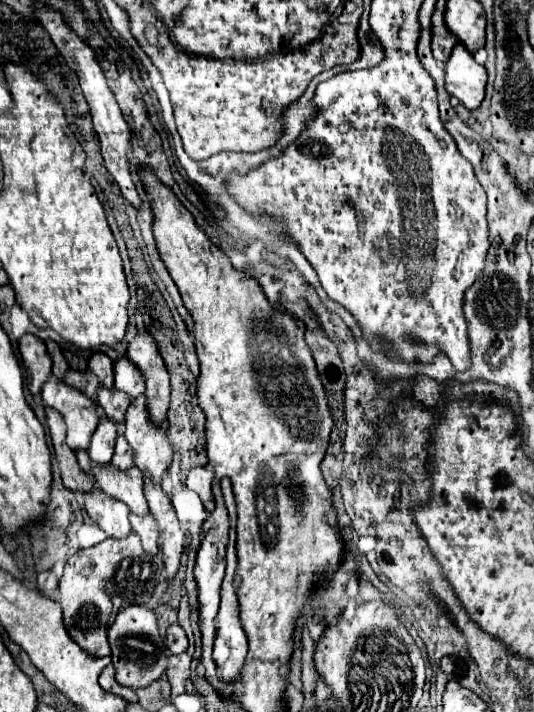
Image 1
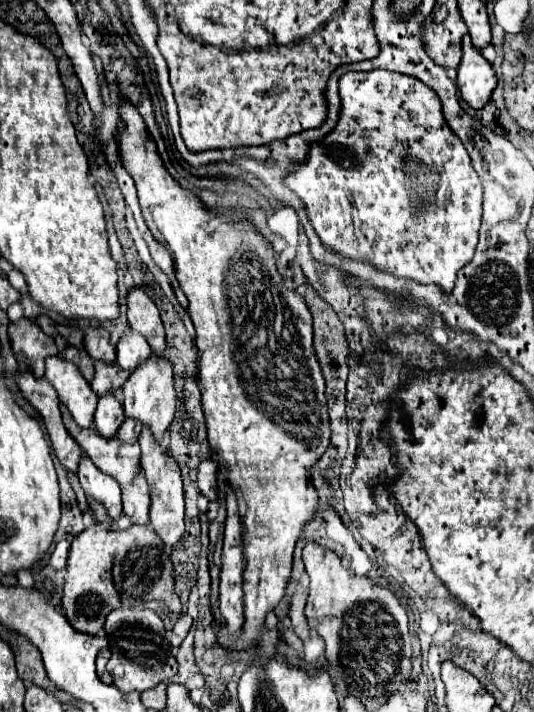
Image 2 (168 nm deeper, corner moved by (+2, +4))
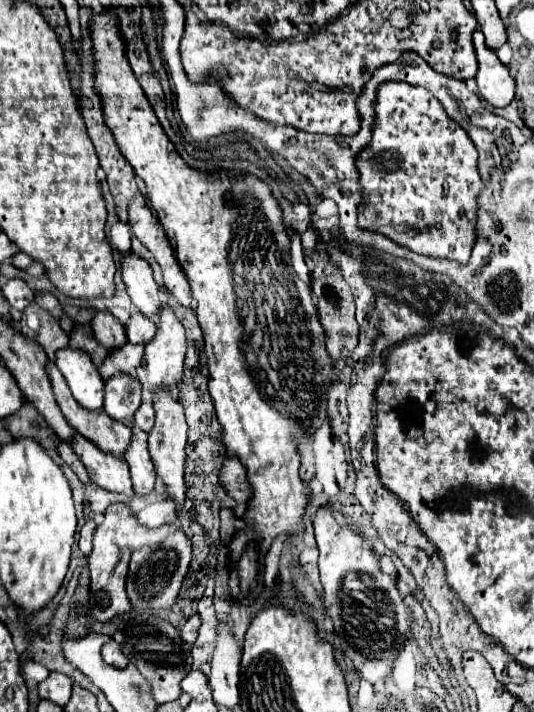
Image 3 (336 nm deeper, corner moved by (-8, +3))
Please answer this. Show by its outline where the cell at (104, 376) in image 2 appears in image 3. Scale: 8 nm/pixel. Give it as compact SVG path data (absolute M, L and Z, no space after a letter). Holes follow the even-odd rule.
M127 343L123 349L109 353L109 357L99 367L99 373L101 373L103 381L109 381L115 373L131 375L139 367L141 359L143 359L143 347Z

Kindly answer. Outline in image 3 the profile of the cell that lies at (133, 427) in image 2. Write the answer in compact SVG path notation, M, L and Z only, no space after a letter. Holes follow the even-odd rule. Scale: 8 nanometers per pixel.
M143 399L141 407L139 407L139 409L137 409L137 413L135 413L133 425L135 425L137 429L143 429L145 433L149 433L149 431L151 431L151 427L153 427L153 421L155 421L153 403L151 403L149 399Z

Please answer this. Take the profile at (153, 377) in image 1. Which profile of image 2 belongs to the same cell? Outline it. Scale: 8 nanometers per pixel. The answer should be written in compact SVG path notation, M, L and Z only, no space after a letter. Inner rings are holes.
M139 286L127 292L127 320L131 328L147 338L155 354L165 352L165 332L155 302Z

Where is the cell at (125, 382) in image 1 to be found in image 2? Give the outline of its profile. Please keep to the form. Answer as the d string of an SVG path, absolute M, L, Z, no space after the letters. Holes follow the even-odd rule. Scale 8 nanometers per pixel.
M125 332L117 342L117 364L129 372L133 372L147 356L151 348L147 340L139 332Z

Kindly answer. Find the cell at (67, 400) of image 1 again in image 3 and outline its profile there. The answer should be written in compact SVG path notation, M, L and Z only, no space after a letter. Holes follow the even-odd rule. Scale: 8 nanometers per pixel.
M63 349L57 353L55 365L63 373L75 401L89 409L101 411L103 409L103 381L99 377L97 367L91 363L89 355L77 349Z

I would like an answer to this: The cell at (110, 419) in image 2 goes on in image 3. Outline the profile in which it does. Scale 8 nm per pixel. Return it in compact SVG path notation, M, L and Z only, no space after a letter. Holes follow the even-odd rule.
M113 377L105 383L105 405L103 411L115 421L129 421L141 405L139 381L133 377Z

